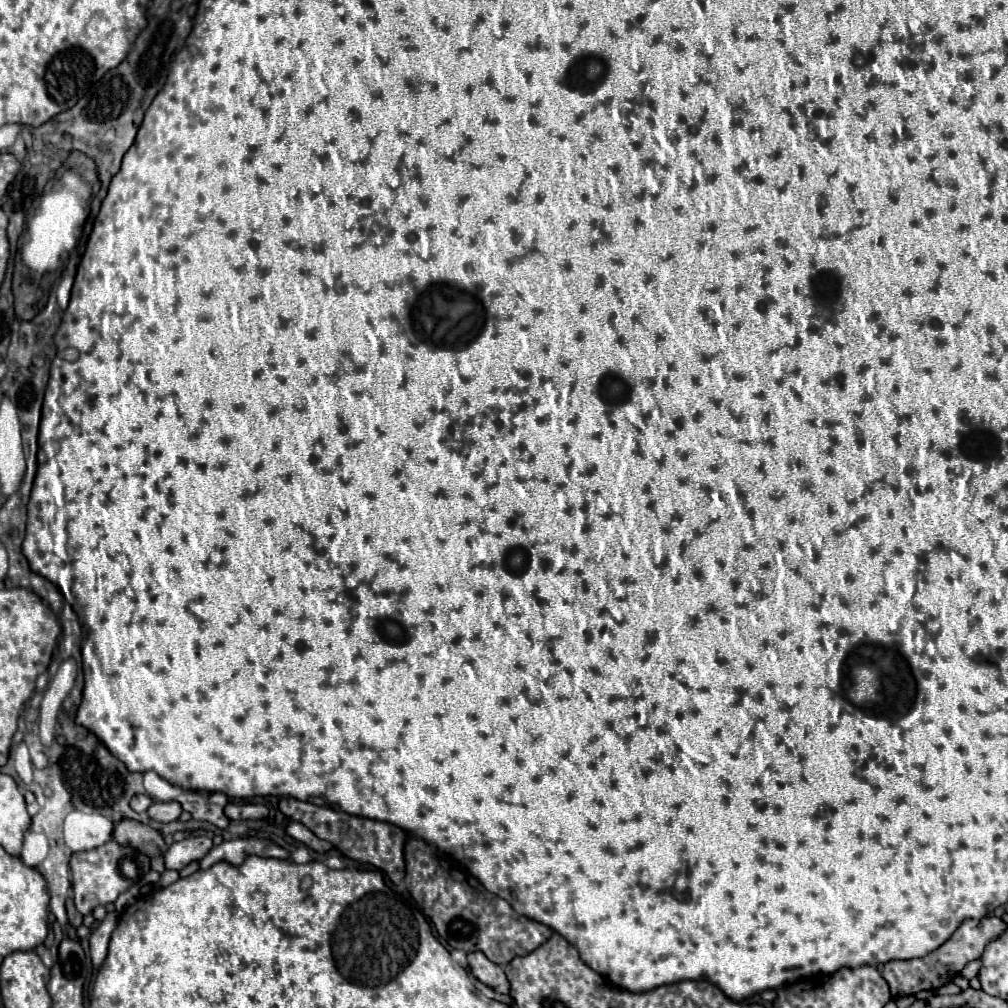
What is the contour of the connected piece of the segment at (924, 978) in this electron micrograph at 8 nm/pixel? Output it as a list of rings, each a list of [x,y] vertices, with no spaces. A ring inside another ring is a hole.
[[[995,916],[981,918],[981,920],[965,920],[951,934],[951,938],[943,946],[939,946],[935,952],[931,952],[931,954],[927,954],[923,958],[915,958],[915,960],[893,960],[893,962],[887,962],[883,966],[883,970],[881,970],[881,974],[889,982],[893,998],[917,994],[921,990],[939,990],[941,986],[951,982],[963,970],[965,964],[969,964],[971,960],[981,958],[985,946],[995,936],[1003,934],[1005,930],[1007,930],[1007,924],[1001,918],[995,918]]]

